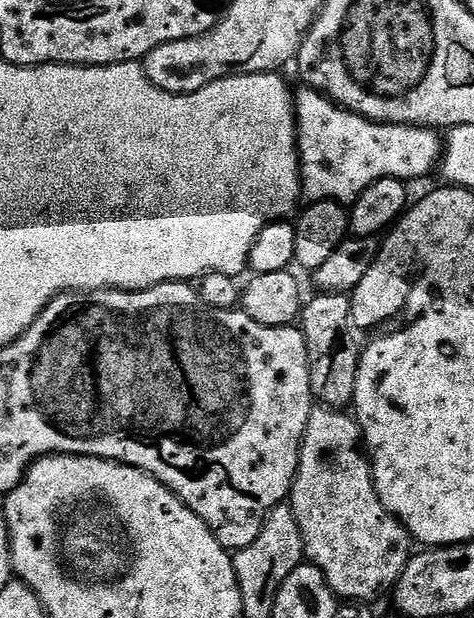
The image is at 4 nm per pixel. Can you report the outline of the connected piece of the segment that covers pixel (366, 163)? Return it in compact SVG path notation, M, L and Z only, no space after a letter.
M307 86L294 96L296 147L300 149L300 191L308 202L334 200L350 206L374 182L394 178L413 182L442 160L442 136L435 128L414 124L379 124L341 108Z

